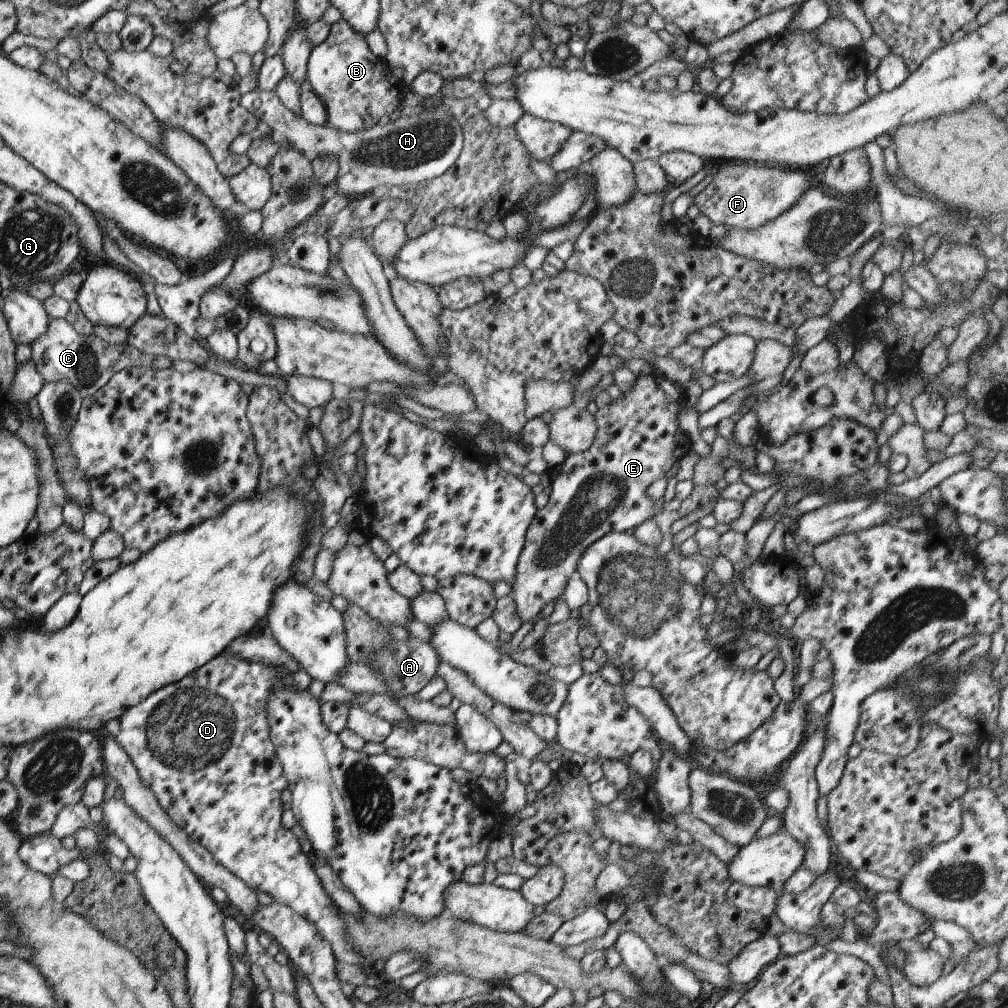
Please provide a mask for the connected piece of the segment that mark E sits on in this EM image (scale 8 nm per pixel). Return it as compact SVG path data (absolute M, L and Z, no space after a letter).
M654 371L646 376L636 376L631 389L624 390L609 406L595 412L596 434L593 443L584 452L567 455L566 460L557 466L548 490L549 500L535 514L527 528L510 590L515 612L522 623L535 617L549 601L560 597L567 580L576 571L577 560L585 548L611 531L625 532L657 514L655 501L647 496L650 484L663 477L675 462L691 451L688 434L681 432L677 426L678 409L684 405L681 385L670 382L661 372Z

